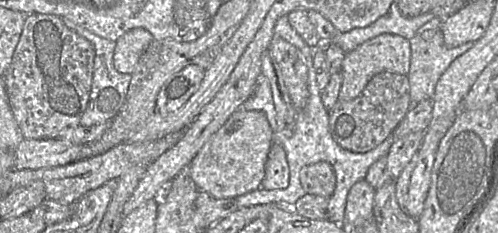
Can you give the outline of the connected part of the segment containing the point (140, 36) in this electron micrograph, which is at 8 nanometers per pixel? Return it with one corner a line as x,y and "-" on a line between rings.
143,28
132,29
118,38
113,57
116,71
132,74
141,55
153,41
150,32

